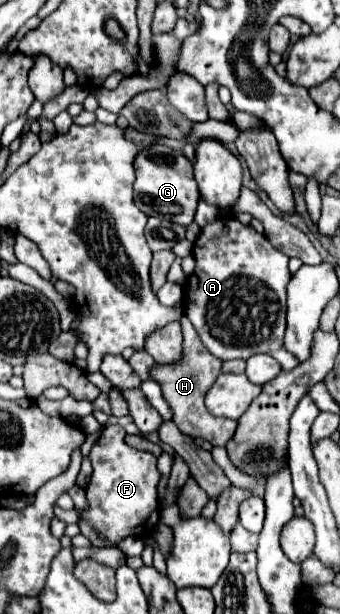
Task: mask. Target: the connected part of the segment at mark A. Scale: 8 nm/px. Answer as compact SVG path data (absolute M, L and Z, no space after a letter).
M225 215L225 219L217 219L215 223L209 223L201 229L201 235L195 241L193 257L197 261L195 273L185 283L185 295L183 295L183 311L185 317L193 323L195 331L199 333L205 347L219 357L221 361L229 359L249 359L257 353L269 353L275 357L285 371L291 371L299 365L299 359L289 353L283 345L285 335L285 291L287 283L291 279L287 261L283 253L279 253L265 235L257 233L251 225L241 225L235 217Z

